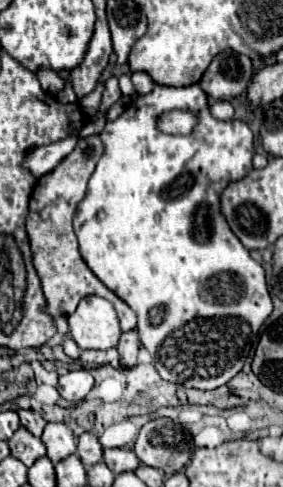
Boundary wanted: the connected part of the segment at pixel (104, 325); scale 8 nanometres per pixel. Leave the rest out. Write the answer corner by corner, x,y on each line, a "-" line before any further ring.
86,296
68,322
70,336
82,350
114,348
122,334
114,306
100,296

